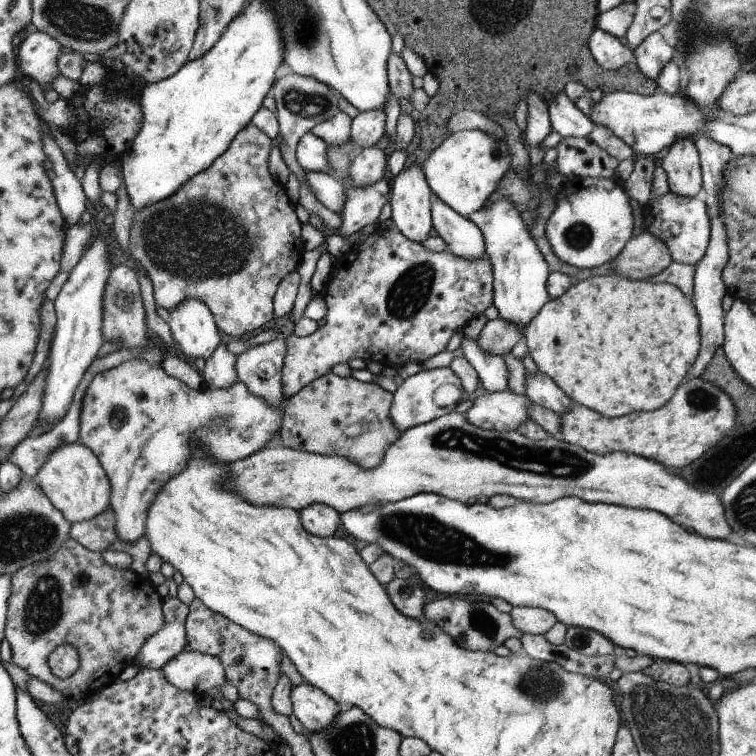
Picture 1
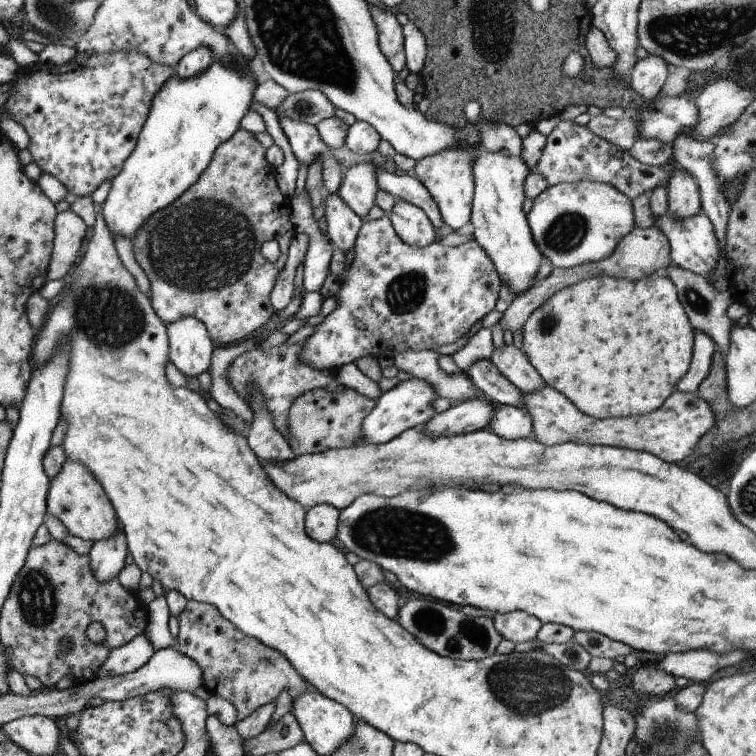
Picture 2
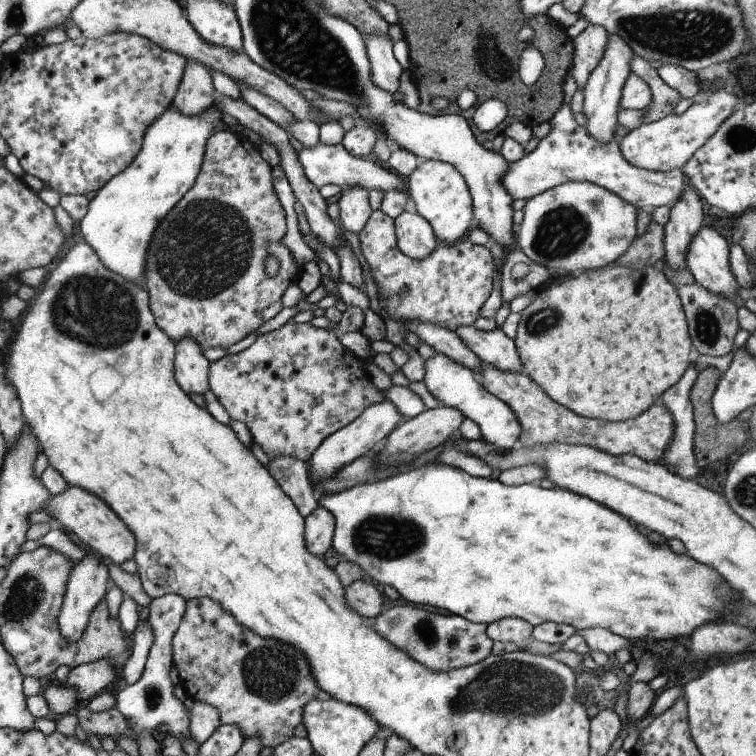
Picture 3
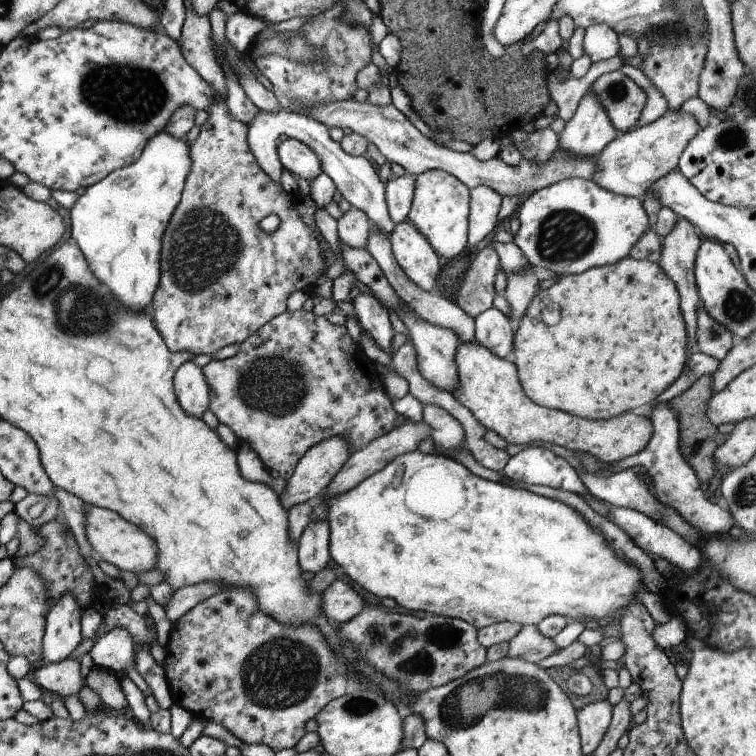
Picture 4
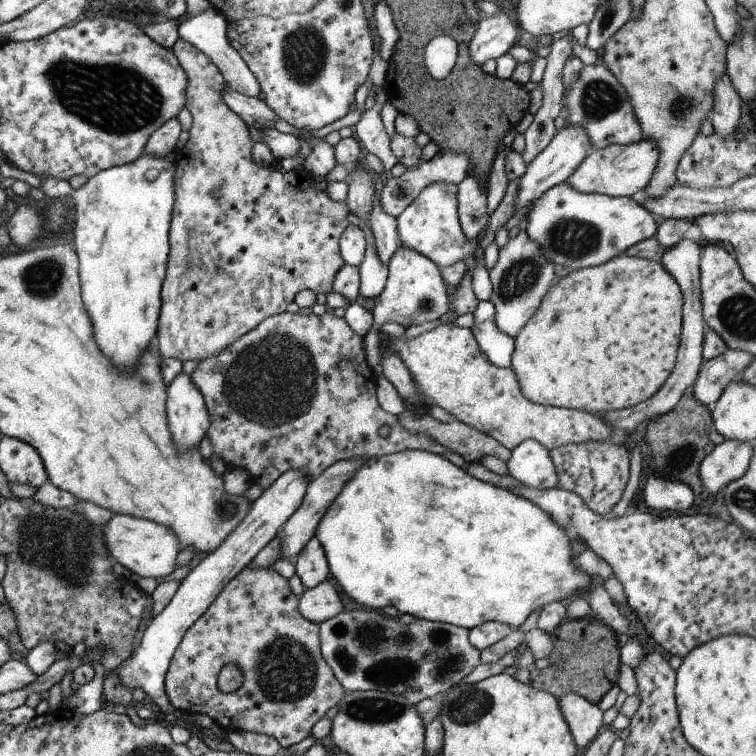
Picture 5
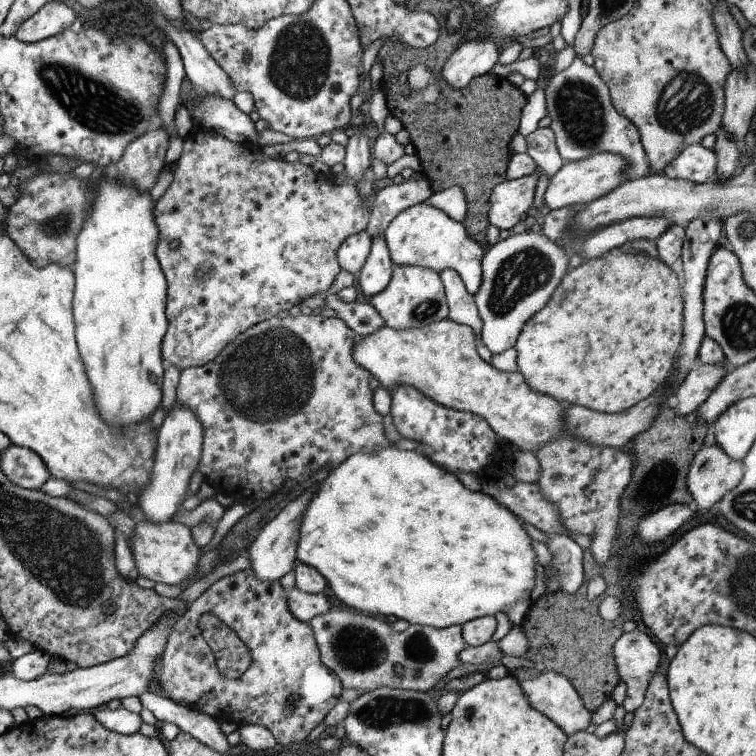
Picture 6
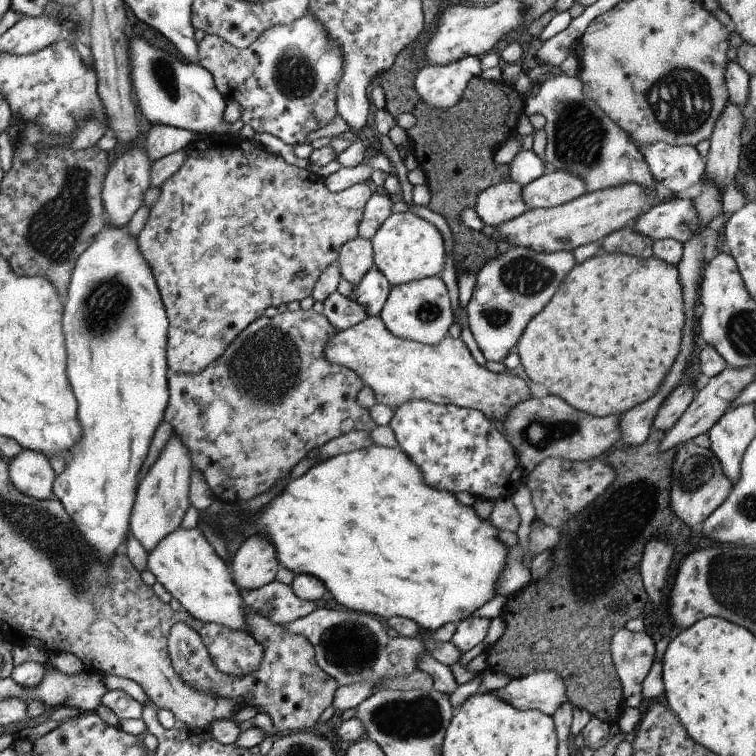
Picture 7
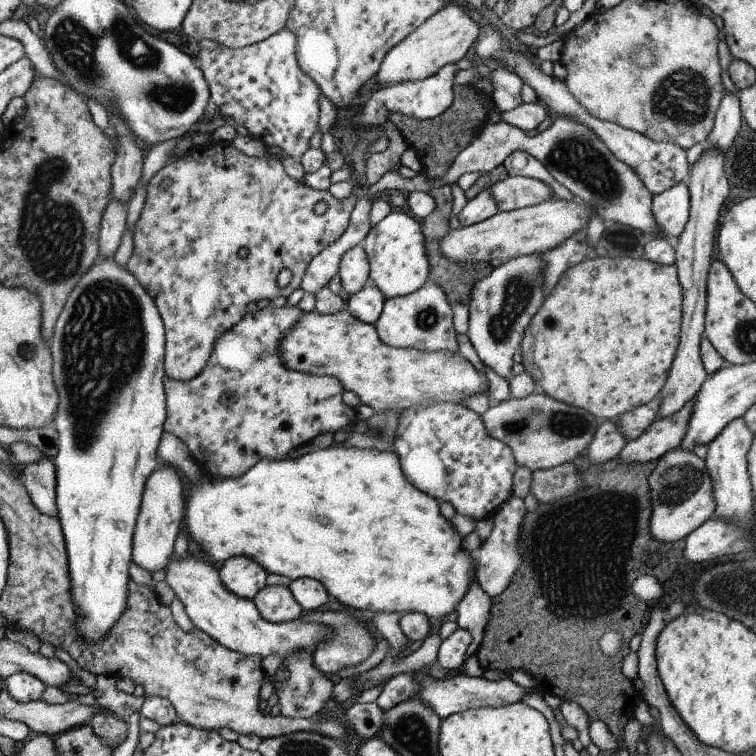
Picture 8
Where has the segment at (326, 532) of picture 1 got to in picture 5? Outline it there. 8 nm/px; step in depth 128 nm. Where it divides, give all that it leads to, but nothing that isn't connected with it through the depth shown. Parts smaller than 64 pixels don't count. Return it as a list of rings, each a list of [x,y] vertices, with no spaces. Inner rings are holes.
[[[314,537],[301,549],[294,565],[296,575],[306,589],[319,586],[328,578],[328,572],[330,572],[326,566],[326,558],[322,554],[322,548],[318,546],[318,540]]]

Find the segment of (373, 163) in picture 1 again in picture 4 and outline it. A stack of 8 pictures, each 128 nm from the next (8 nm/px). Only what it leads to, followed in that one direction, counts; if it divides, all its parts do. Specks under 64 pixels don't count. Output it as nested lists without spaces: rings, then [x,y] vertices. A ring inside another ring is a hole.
[[[352,207],[337,220],[339,240],[348,248],[365,248],[370,226],[366,212]]]

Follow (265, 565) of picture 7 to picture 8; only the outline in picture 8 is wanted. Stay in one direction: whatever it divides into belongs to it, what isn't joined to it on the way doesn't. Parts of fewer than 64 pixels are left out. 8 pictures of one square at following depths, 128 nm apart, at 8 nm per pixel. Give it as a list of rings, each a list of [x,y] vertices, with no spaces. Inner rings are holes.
[[[230,558],[220,568],[220,580],[228,586],[236,596],[252,599],[253,596],[266,586],[266,572],[260,570],[256,562],[248,558]]]

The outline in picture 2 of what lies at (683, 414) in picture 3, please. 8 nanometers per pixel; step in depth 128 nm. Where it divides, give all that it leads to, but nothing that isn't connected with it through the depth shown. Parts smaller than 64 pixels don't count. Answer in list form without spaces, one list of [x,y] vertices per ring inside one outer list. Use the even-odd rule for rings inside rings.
[[[695,332],[695,341],[693,346],[692,360],[688,372],[682,377],[675,390],[680,392],[695,392],[700,383],[708,376],[712,356],[716,352],[714,340],[704,334],[704,332]]]

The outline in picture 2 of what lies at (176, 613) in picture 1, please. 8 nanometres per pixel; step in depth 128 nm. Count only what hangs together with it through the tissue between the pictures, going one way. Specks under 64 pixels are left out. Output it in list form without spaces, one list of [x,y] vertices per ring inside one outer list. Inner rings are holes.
[[[141,634],[136,637],[136,640],[130,641],[127,645],[111,649],[104,666],[98,668],[98,676],[118,676],[136,672],[156,652],[158,650],[154,648],[146,634]]]

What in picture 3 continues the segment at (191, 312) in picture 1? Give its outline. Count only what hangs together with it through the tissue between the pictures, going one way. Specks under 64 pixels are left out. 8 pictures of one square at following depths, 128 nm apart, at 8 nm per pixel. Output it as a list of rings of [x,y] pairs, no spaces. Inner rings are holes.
[[[182,338],[175,345],[174,374],[178,386],[186,394],[202,394],[204,396],[209,390],[211,363],[204,354],[204,348],[192,338]]]

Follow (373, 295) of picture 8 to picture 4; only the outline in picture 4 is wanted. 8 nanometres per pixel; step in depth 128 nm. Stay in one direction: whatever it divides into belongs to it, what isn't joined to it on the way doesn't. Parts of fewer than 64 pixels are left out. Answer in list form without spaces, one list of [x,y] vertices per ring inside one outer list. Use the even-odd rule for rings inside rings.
[[[258,110],[258,114],[254,116],[254,120],[248,124],[247,127],[247,140],[258,162],[258,166],[268,174],[268,176],[278,184],[282,186],[282,171],[278,153],[277,145],[278,138],[282,134],[286,134],[288,138],[300,140],[302,144],[306,144],[320,160],[320,166],[322,166],[322,173],[328,175],[333,181],[343,198],[350,202],[354,208],[360,208],[368,215],[371,223],[378,224],[386,234],[390,235],[392,230],[396,228],[397,224],[392,222],[390,214],[388,214],[388,208],[386,208],[386,195],[384,181],[380,180],[379,173],[376,172],[373,167],[373,162],[366,156],[352,156],[346,154],[339,142],[334,142],[328,134],[329,128],[326,128],[324,124],[312,120],[312,118],[306,118],[306,116],[300,116],[290,111],[284,112],[264,112],[264,110]]]

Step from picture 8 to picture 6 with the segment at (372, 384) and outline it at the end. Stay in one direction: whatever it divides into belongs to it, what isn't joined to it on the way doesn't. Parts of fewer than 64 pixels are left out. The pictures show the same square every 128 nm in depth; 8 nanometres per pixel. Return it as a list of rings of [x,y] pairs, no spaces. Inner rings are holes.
[[[449,319],[408,330],[394,330],[384,325],[374,334],[355,340],[352,356],[354,362],[366,368],[384,390],[392,393],[402,384],[414,386],[432,402],[444,408],[467,411],[484,418],[500,440],[516,445],[518,450],[536,452],[539,444],[544,445],[556,438],[562,438],[565,431],[562,404],[550,396],[534,391],[519,371],[500,371],[482,360],[477,354],[476,338],[476,334],[468,326],[456,325]]]

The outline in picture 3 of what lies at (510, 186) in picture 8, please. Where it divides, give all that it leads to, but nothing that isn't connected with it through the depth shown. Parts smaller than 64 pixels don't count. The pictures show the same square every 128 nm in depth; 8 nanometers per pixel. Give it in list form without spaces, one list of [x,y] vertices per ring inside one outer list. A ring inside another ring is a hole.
[[[723,87],[711,92],[708,99],[692,104],[686,112],[676,116],[668,114],[661,118],[656,118],[652,124],[644,124],[628,132],[619,142],[619,149],[626,158],[628,164],[636,168],[644,168],[649,172],[668,171],[672,169],[681,169],[692,158],[695,150],[700,150],[710,136],[716,134],[716,130],[722,126],[726,118],[734,114],[735,104],[739,98],[726,91]]]

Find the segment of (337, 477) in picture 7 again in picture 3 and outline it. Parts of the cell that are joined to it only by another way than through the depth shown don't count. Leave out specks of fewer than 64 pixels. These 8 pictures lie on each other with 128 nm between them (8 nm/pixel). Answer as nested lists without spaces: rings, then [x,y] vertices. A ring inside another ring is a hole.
[[[439,462],[426,464],[412,468],[408,472],[400,472],[390,476],[388,480],[379,480],[358,484],[354,488],[342,490],[338,494],[319,494],[318,504],[334,514],[335,529],[333,534],[333,547],[342,559],[354,562],[362,568],[362,572],[382,584],[392,586],[398,590],[398,594],[416,606],[432,606],[432,608],[444,608],[452,614],[460,614],[466,620],[473,623],[486,624],[506,617],[516,617],[530,622],[534,627],[544,622],[558,622],[569,624],[577,630],[585,628],[610,628],[612,634],[622,638],[651,644],[650,640],[668,640],[672,636],[690,636],[690,632],[708,620],[716,620],[722,614],[724,602],[730,602],[734,598],[730,586],[726,582],[720,582],[718,574],[710,570],[708,566],[702,566],[694,562],[690,556],[676,556],[668,546],[654,548],[636,526],[632,526],[626,518],[620,514],[614,514],[611,508],[592,500],[590,497],[576,494],[570,490],[542,488],[538,483],[530,483],[520,486],[504,486],[498,479],[476,478],[466,474],[464,470],[458,470],[454,466],[448,466]]]

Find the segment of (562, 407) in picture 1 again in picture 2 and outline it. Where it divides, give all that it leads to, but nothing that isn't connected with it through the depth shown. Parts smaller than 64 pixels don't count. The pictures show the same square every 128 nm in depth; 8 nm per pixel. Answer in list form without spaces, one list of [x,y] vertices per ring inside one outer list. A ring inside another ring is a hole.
[[[505,345],[502,348],[493,347],[487,357],[525,395],[546,386],[546,382],[542,380],[538,370],[530,364],[525,352],[518,350],[514,345]]]

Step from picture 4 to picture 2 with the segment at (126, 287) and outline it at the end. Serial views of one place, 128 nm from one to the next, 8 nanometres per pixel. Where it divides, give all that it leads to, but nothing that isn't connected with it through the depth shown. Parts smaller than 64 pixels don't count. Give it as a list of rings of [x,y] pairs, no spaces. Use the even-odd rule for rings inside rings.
[[[213,60],[210,68],[192,78],[178,78],[176,74],[162,86],[160,92],[152,98],[149,118],[137,139],[137,146],[133,154],[125,162],[124,168],[118,176],[113,178],[112,186],[106,201],[102,203],[102,216],[106,228],[110,230],[113,240],[116,238],[130,238],[142,229],[144,222],[158,210],[170,206],[178,200],[190,186],[194,185],[200,175],[208,168],[214,152],[220,144],[230,140],[240,129],[242,118],[250,111],[250,104],[254,100],[254,92],[260,86],[252,74],[238,74],[234,66],[222,66],[220,60]]]

